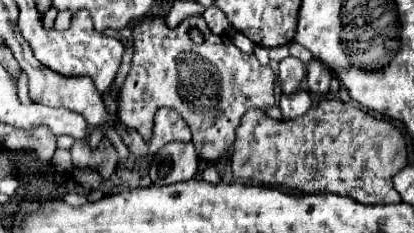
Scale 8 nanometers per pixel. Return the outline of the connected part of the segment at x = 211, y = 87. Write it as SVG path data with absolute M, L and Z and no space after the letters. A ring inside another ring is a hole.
M203 16L187 18L175 30L163 18L145 18L135 26L133 42L135 60L119 92L119 120L141 132L145 140L151 136L155 112L163 106L175 108L191 128L197 154L207 162L217 162L233 146L235 128L247 110L275 106L273 70L261 66L253 54L243 54L227 36L215 36ZM191 28L203 34L201 44L191 40Z

